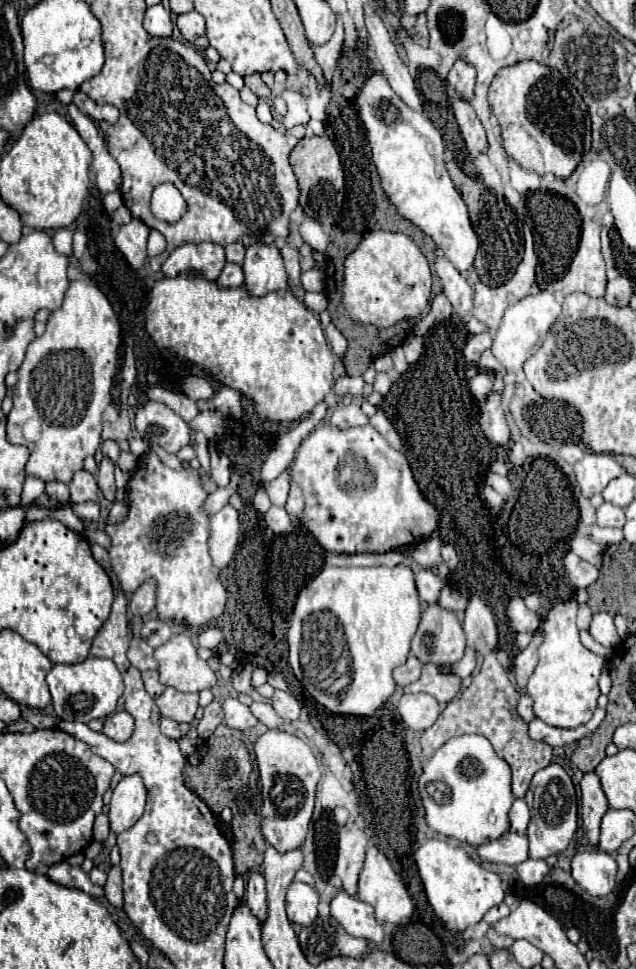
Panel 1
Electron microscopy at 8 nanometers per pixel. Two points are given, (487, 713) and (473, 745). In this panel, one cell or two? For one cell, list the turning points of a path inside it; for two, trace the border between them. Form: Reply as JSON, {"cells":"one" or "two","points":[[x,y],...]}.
{"cells":"two","points":[[435,755],[439,748],[444,747],[453,738],[467,734],[478,734],[489,740],[497,756],[503,758],[508,764]]}

